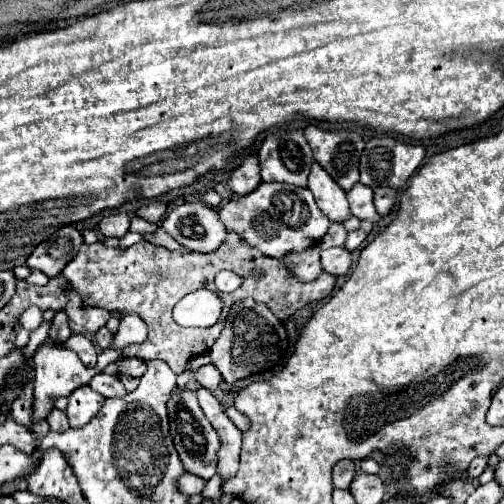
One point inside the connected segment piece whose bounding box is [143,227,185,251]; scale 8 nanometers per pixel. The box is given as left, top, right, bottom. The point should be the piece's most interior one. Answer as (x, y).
(160, 237)

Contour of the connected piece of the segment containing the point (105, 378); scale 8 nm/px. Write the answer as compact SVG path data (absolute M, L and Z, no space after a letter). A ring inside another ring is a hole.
M99 373L91 379L89 383L95 391L99 391L103 397L125 397L127 395L127 389L123 387L123 383L113 377L113 375L105 375L105 373Z

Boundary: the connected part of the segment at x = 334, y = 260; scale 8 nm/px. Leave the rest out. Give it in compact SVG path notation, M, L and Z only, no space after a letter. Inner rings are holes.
M331 247L331 249L325 249L321 253L321 263L323 263L323 269L335 277L341 277L349 271L351 267L351 251L347 251L345 247Z

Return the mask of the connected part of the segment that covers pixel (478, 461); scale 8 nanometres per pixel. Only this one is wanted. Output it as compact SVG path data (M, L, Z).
M487 455L475 457L475 459L471 461L471 465L467 467L467 477L469 477L469 479L475 479L475 477L479 477L479 475L485 471L485 467L487 467L487 461L489 461L489 457L487 457Z

